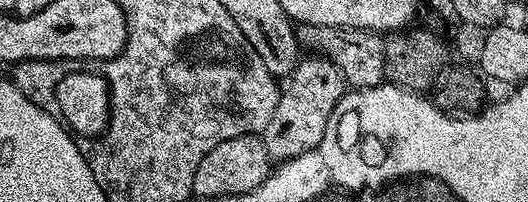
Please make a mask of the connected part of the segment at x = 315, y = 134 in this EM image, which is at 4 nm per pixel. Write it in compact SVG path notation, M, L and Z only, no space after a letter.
M311 53L300 58L294 73L286 80L280 90L277 109L273 109L273 117L269 117L269 125L261 132L261 138L269 157L276 164L282 165L289 159L304 155L313 149L325 137L325 129L329 125L329 117L333 109L341 101L345 93L343 75L325 56Z

